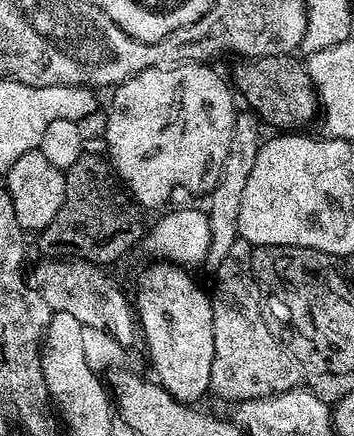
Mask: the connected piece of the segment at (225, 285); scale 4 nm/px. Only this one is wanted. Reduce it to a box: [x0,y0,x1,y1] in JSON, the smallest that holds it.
[210,239,302,405]

